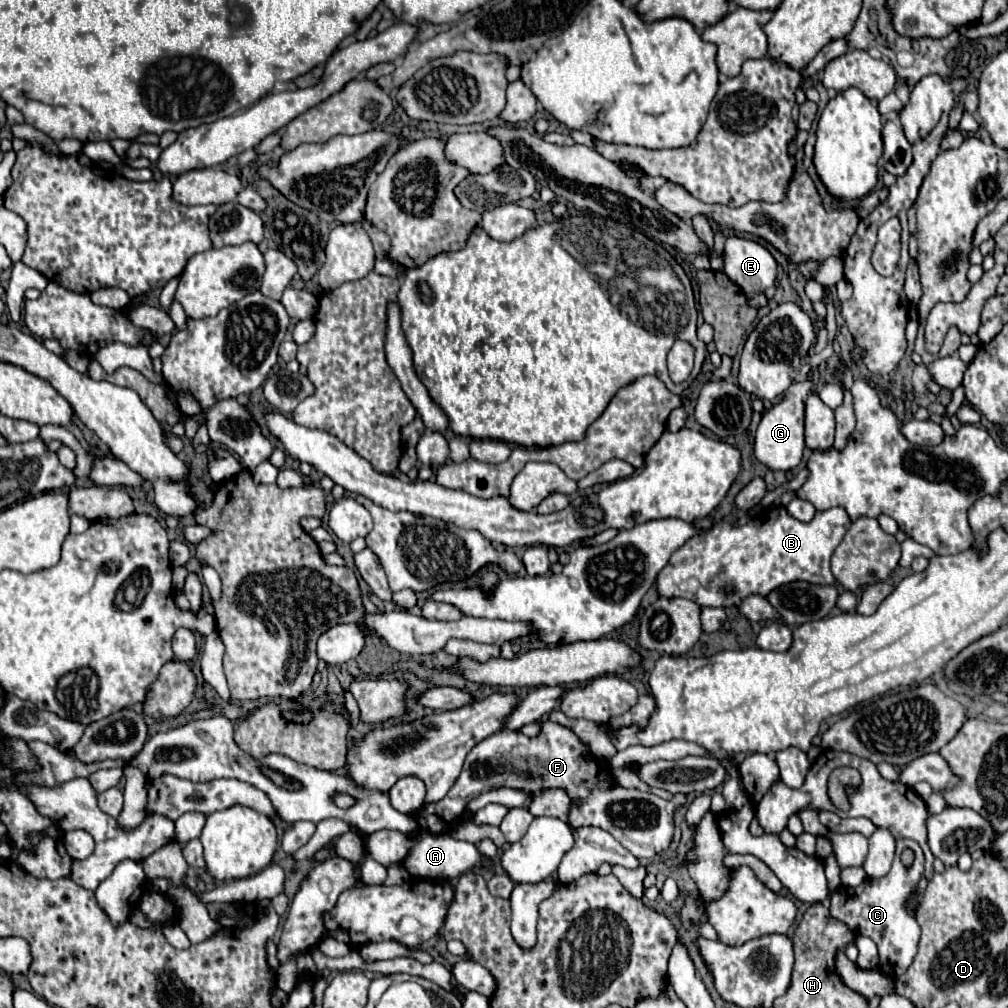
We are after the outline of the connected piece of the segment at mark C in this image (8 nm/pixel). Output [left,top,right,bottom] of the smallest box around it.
[830,840,924,978]

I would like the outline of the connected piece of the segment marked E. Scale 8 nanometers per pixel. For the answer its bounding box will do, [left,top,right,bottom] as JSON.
[724,238,776,294]

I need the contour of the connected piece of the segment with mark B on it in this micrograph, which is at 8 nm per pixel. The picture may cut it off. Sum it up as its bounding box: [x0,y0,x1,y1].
[656,506,850,608]

